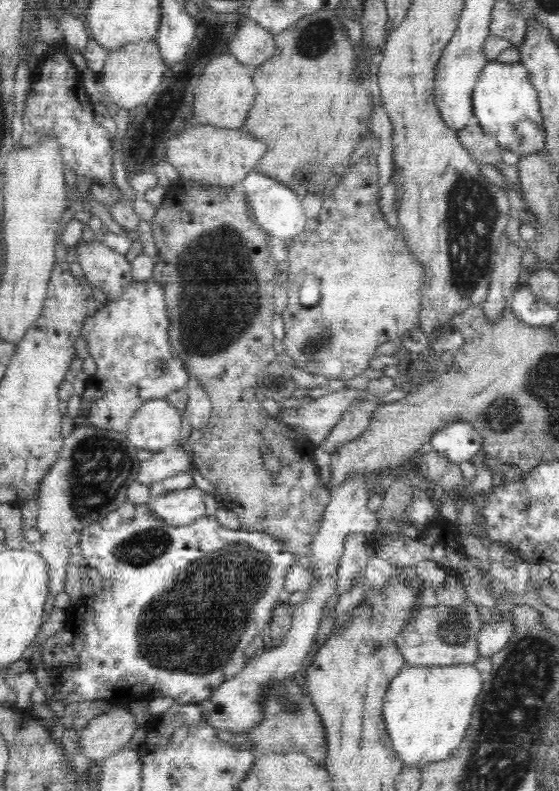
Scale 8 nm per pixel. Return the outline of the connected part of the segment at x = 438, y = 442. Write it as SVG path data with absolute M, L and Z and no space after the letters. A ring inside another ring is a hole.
M452 422L431 439L433 450L452 462L460 463L482 450L482 436L468 423Z

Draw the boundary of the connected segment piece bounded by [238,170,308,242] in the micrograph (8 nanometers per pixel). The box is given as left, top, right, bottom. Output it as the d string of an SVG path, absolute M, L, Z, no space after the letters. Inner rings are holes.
M256 170L248 174L241 183L242 186L238 189L244 191L256 222L274 240L280 242L290 240L305 229L308 217L302 208L301 198L291 188Z

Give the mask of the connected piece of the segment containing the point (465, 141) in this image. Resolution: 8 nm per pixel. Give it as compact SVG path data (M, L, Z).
M472 123L466 128L457 131L458 140L466 150L470 151L472 158L479 164L492 164L497 167L502 163L501 152L503 148L491 134L477 123Z

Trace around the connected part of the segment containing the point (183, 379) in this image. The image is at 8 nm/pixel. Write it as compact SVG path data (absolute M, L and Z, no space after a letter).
M152 279L138 282L130 282L129 288L125 291L125 294L120 298L116 299L114 296L106 303L106 306L99 310L94 316L89 317L82 328L82 335L85 336L88 349L90 351L91 357L96 361L96 373L89 379L86 383L88 388L85 388L83 395L81 396L81 411L79 412L78 418L76 419L75 427L78 426L94 426L95 428L104 428L108 430L114 430L120 433L125 433L129 423L132 421L134 413L150 399L166 399L169 394L180 390L187 385L189 381L188 372L186 372L185 365L183 361L174 357L173 352L171 351L170 339L168 339L169 329L170 329L170 318L167 312L165 300L165 293L162 289L162 286L159 286L157 282L154 282Z

